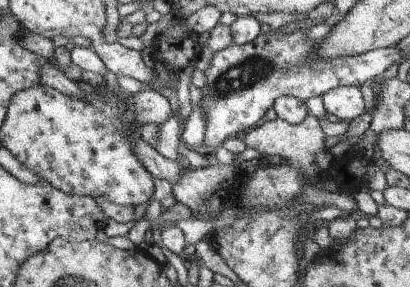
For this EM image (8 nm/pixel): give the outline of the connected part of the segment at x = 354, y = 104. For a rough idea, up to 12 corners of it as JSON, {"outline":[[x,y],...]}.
{"outline":[[360,87],[322,94],[327,113],[352,121],[364,113]]}

